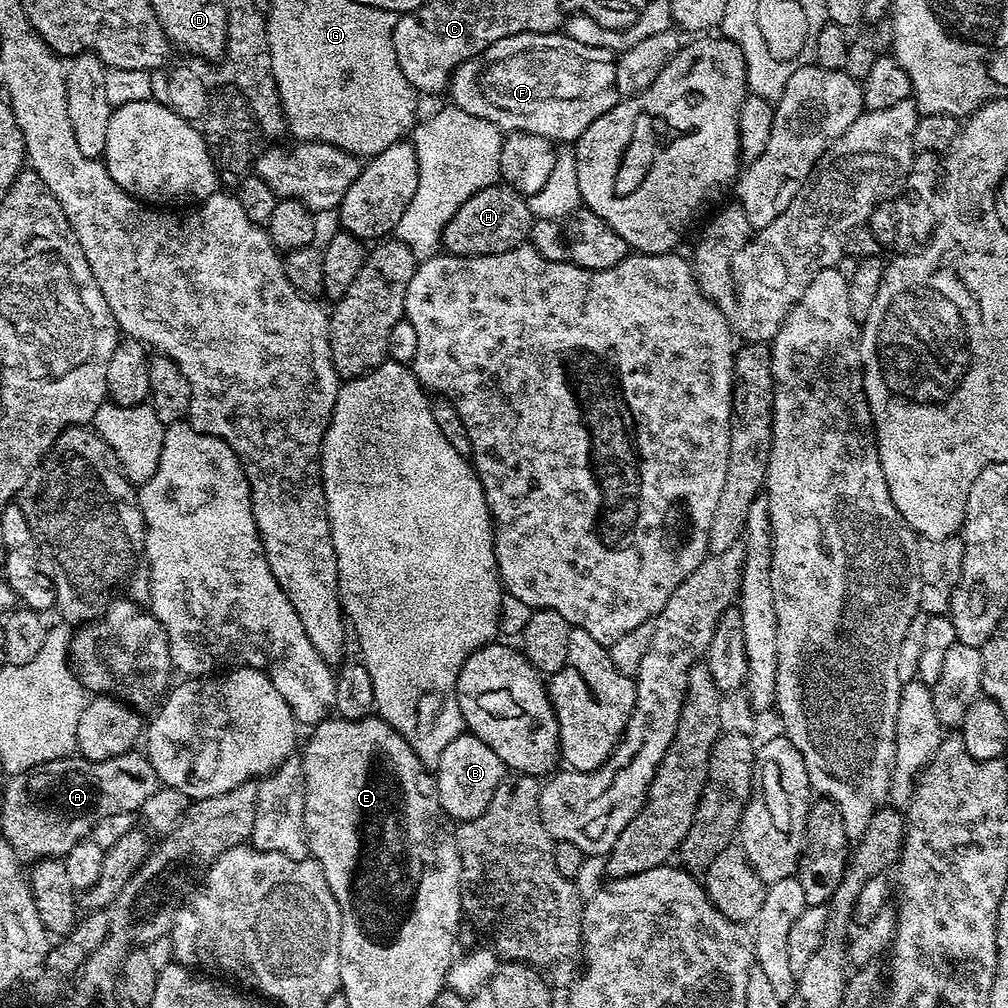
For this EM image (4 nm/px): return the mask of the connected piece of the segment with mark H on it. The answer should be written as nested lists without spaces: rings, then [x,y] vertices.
[[[503,182],[476,191],[443,228],[441,247],[453,256],[489,256],[519,248],[529,241],[534,217],[527,197]]]

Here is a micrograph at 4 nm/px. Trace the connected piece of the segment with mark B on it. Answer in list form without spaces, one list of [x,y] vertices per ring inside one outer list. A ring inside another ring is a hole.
[[[462,732],[441,749],[436,761],[436,791],[445,815],[456,822],[473,820],[486,810],[494,790],[506,775],[504,763],[490,746],[469,732]]]

